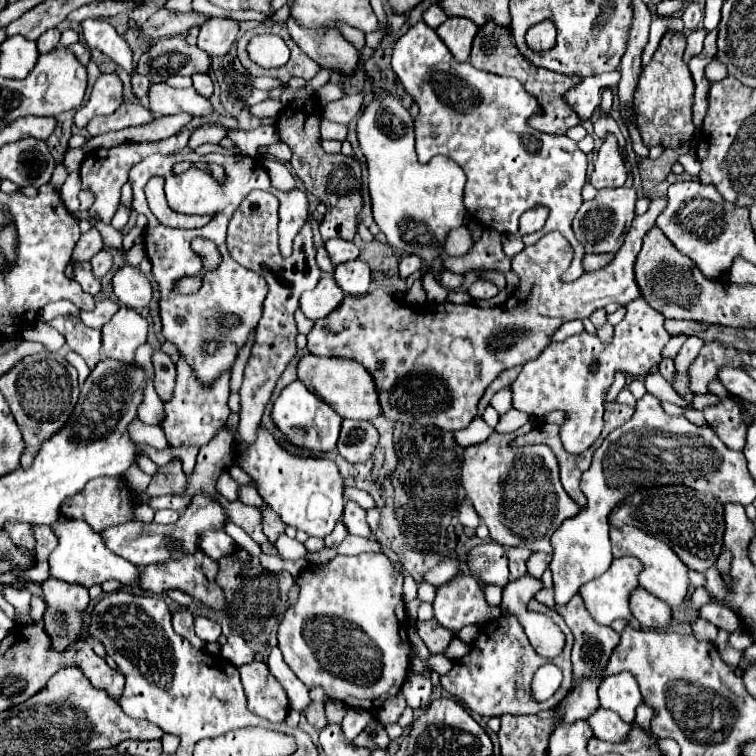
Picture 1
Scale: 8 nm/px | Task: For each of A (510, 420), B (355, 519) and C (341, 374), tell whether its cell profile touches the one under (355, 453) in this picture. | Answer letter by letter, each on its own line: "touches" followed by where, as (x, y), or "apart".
A: apart
B: apart
C: touches (357, 419)

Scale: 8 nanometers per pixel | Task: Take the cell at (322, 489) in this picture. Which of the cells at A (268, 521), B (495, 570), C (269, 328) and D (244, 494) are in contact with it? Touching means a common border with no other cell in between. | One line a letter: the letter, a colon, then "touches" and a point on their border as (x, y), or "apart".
A: touches (276, 513)
B: apart
C: touches (251, 441)
D: touches (258, 494)

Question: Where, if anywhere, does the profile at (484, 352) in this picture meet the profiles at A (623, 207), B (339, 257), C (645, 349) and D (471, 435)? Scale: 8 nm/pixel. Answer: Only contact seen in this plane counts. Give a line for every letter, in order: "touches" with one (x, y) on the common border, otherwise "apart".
A: touches (626, 234)
B: apart
C: touches (536, 356)
D: touches (466, 426)

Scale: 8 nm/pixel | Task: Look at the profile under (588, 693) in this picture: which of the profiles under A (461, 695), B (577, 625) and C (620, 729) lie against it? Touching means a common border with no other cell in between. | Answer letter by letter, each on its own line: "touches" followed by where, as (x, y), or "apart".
A: touches (564, 697)
B: touches (584, 679)
C: touches (593, 713)

